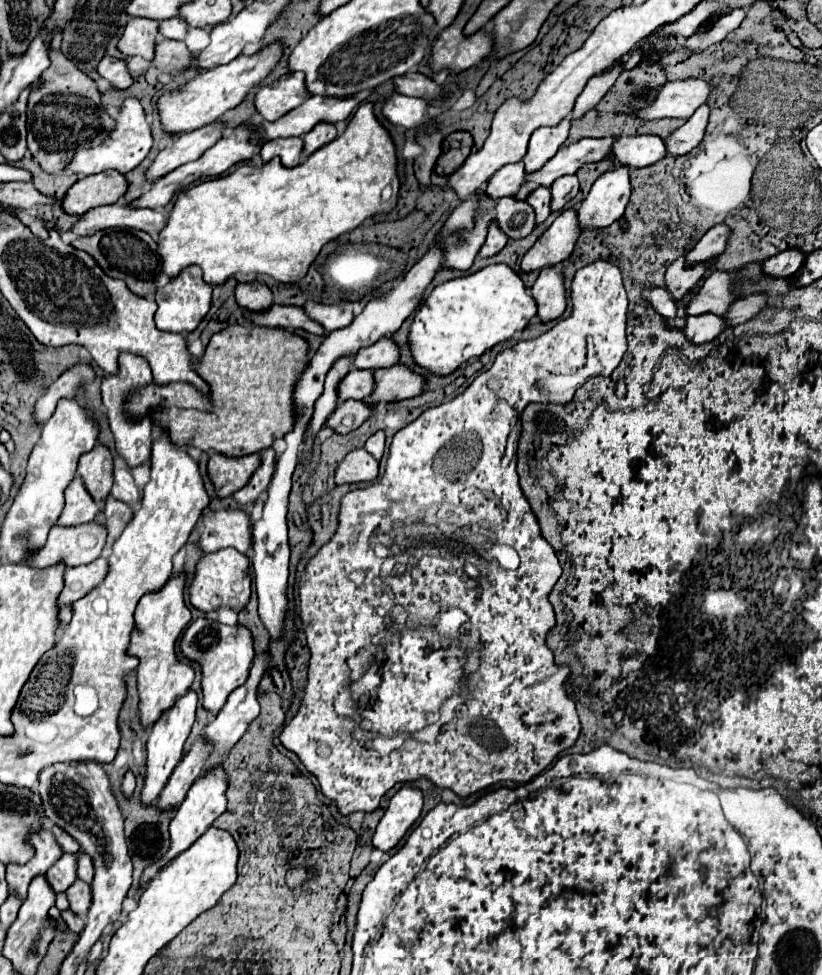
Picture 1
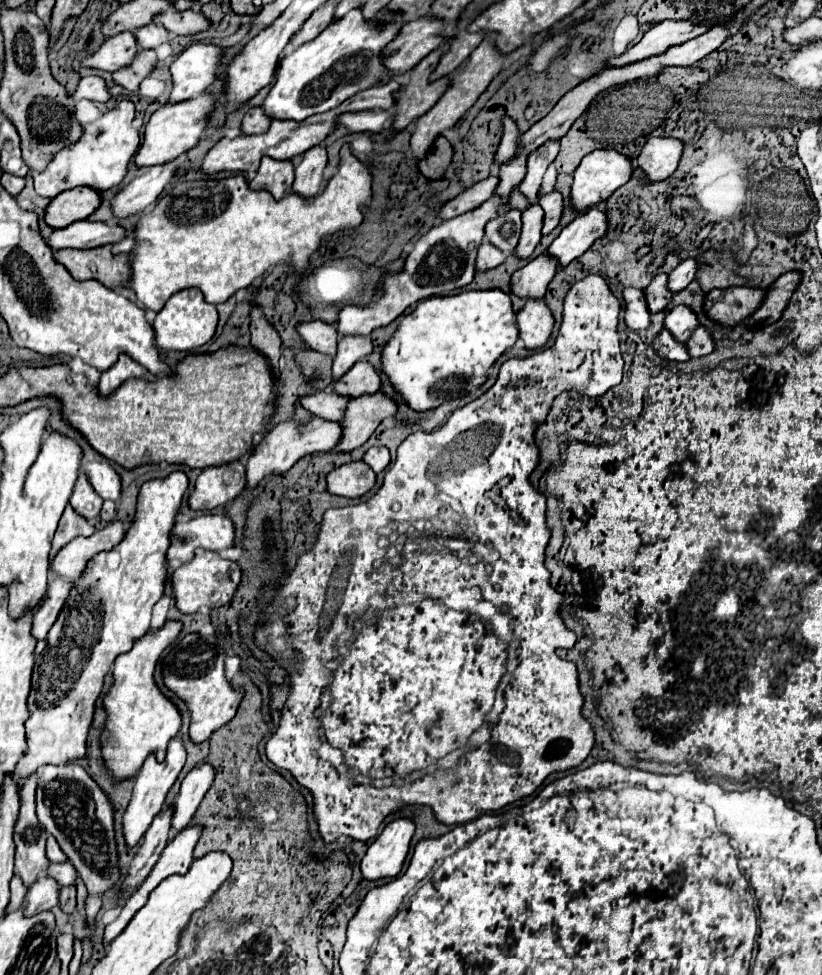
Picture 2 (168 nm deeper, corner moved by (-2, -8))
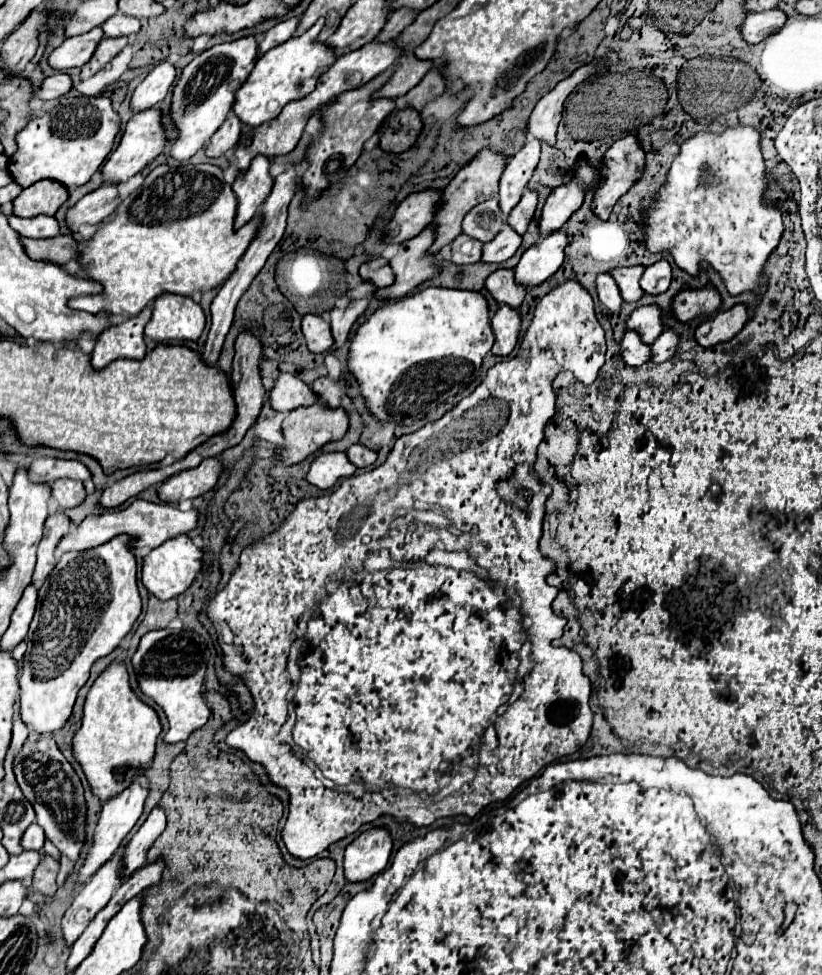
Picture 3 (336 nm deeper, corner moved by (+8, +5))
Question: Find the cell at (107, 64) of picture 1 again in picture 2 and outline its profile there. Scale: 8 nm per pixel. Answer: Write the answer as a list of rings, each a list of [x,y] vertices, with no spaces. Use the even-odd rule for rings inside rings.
[[[84,76],[78,82],[78,86],[76,86],[74,94],[72,94],[74,102],[78,102],[82,98],[92,100],[92,102],[108,102],[110,94],[108,94],[108,88],[106,88],[104,80],[98,78],[98,76]]]

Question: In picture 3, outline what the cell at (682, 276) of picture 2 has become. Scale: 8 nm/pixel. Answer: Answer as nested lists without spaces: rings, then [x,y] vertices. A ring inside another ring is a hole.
[[[662,259],[646,267],[640,283],[646,289],[646,293],[664,293],[670,287],[670,281],[672,281],[672,265],[666,259]]]

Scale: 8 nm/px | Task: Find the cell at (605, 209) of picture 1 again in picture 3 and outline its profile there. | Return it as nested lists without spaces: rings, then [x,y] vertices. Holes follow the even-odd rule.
[[[562,227],[528,247],[516,265],[516,283],[532,287],[554,275],[554,271],[562,265],[564,247],[568,245],[566,239],[566,229]]]

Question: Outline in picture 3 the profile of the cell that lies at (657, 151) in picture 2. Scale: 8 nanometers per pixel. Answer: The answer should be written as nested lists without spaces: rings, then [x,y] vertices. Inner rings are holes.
[[[630,133],[622,139],[618,139],[604,155],[604,163],[608,167],[606,171],[606,183],[604,185],[598,185],[596,189],[596,195],[594,195],[594,213],[602,219],[608,219],[614,203],[618,201],[620,195],[624,195],[638,179],[640,175],[644,173],[644,167],[646,167],[646,151],[642,147],[642,141],[636,133]]]

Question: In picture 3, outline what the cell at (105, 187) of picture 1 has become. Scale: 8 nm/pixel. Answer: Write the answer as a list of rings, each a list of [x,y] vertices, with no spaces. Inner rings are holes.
[[[44,179],[30,185],[14,199],[14,215],[18,217],[54,215],[66,199],[68,199],[68,189],[62,183]]]

